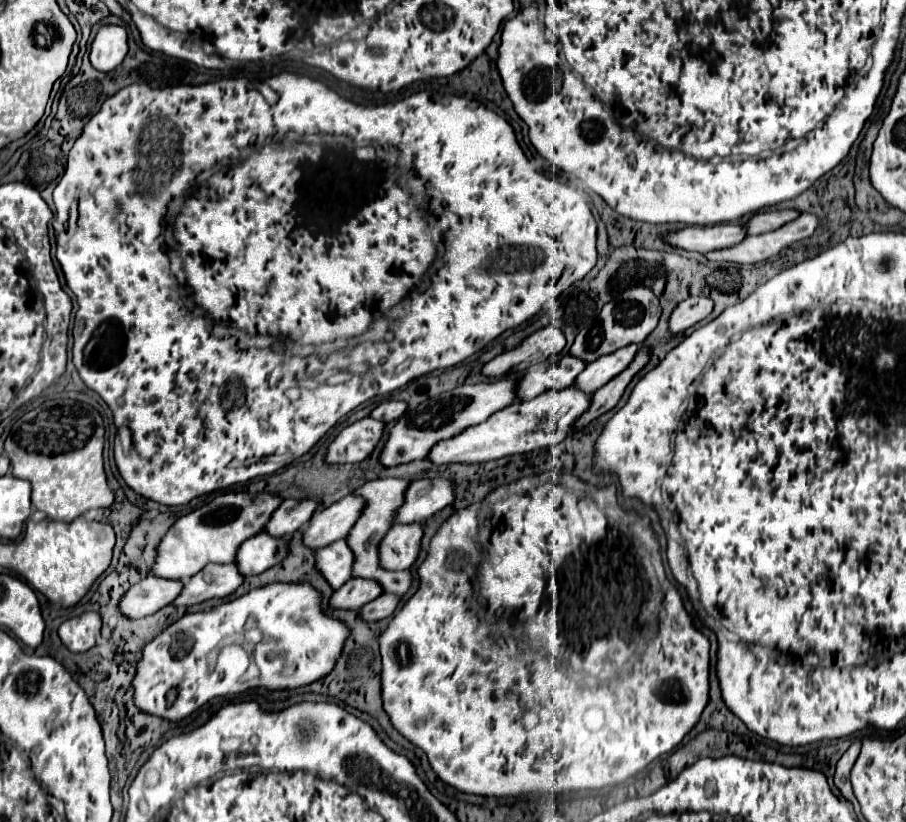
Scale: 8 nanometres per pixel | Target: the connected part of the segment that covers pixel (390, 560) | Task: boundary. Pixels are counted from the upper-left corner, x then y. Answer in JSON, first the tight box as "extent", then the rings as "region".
{"extent":[381,522,425,570],"region":[[[423,522],[395,524],[381,540],[381,564],[389,570],[405,570],[415,564],[425,534]]]}

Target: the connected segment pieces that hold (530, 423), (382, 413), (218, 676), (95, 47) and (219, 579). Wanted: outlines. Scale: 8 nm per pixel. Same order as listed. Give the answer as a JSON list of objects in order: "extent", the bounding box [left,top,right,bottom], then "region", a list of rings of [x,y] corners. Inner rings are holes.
[{"extent":[429,386,591,464],"region":[[[569,386],[565,390],[547,390],[531,400],[511,404],[501,412],[493,414],[489,420],[467,428],[461,436],[453,440],[445,440],[445,444],[437,444],[429,452],[429,460],[435,464],[451,464],[451,462],[485,462],[511,454],[525,454],[537,448],[551,448],[561,444],[569,434],[573,434],[575,422],[589,410],[591,394],[585,394],[577,386]]]},{"extent":[371,400,407,422],"region":[[[389,400],[389,402],[383,402],[379,404],[373,412],[371,412],[371,418],[375,420],[381,420],[381,422],[393,422],[397,418],[401,418],[407,410],[407,402],[401,402],[401,400]]]},{"extent":[131,582,349,722],"region":[[[305,582],[267,584],[211,610],[181,616],[177,622],[169,624],[169,628],[159,632],[149,644],[145,644],[131,680],[135,706],[139,712],[177,722],[193,714],[205,702],[229,696],[229,690],[235,690],[235,694],[261,686],[269,692],[295,690],[325,678],[333,672],[343,652],[343,644],[349,638],[349,626],[343,620],[325,614],[321,610],[321,600],[321,592]],[[249,668],[255,668],[253,678],[245,678]]]},{"extent":[91,24,127,72],"region":[[[103,24],[91,44],[91,64],[101,72],[111,72],[127,54],[127,30],[119,24]]]},{"extent":[173,562,243,606],"region":[[[237,562],[231,564],[207,564],[191,580],[185,582],[181,596],[173,602],[175,606],[193,606],[209,598],[225,598],[243,584],[243,576]]]}]

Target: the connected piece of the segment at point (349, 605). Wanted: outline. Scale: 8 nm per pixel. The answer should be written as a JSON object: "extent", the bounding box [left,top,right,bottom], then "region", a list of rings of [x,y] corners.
{"extent":[331,578,383,610],"region":[[[353,578],[345,582],[339,590],[335,590],[335,594],[331,596],[331,606],[345,608],[345,610],[359,610],[381,594],[383,588],[379,582],[369,578]]]}

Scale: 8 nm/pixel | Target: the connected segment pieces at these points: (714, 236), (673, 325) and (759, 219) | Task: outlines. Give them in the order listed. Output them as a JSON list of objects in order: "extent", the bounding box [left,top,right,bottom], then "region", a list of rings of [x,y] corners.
[{"extent":[665,224,747,252],"region":[[[717,224],[717,226],[691,226],[677,232],[669,232],[665,240],[671,246],[695,250],[695,252],[711,252],[735,246],[747,238],[747,230],[743,224]]]},{"extent":[669,296,713,334],"region":[[[697,296],[697,298],[687,298],[683,300],[671,314],[669,328],[673,334],[691,328],[699,320],[707,318],[713,312],[713,300],[707,296]]]},{"extent":[747,210,801,234],"region":[[[773,210],[773,212],[761,212],[761,214],[755,214],[749,222],[747,222],[747,228],[749,228],[749,234],[763,234],[763,232],[769,232],[769,230],[777,230],[781,228],[783,224],[799,218],[801,212],[799,210]]]}]

